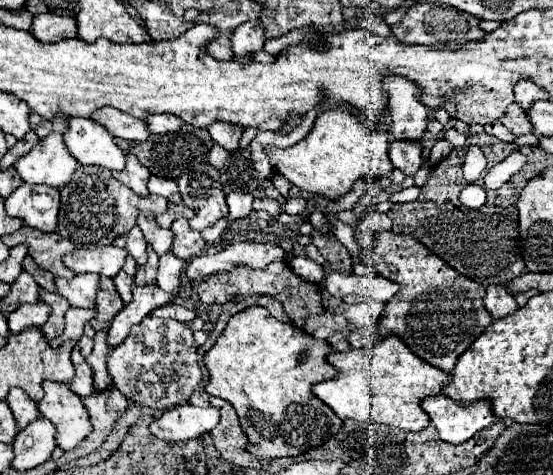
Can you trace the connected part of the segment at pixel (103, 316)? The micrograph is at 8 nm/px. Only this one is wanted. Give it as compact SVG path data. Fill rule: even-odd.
M100 277L100 289L96 295L96 317L90 321L94 331L106 331L110 327L110 321L118 311L122 311L124 303L114 287L114 281L108 277Z

